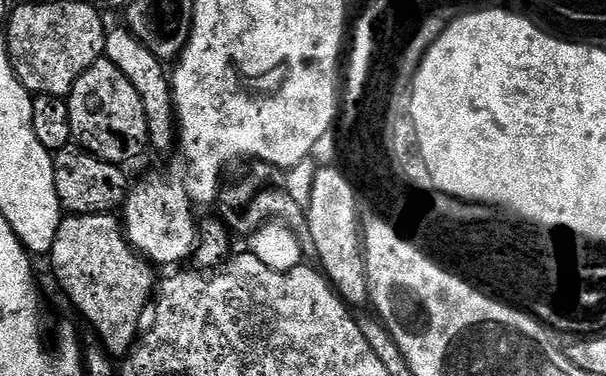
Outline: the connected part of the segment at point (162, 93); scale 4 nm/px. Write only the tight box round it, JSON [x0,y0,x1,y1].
[104,27,178,149]

